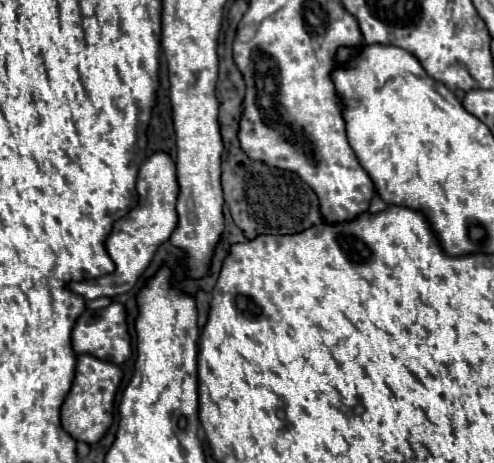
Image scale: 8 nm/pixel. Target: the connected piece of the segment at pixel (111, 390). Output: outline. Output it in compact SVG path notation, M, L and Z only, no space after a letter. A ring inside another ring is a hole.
M80 354L76 364L74 384L62 404L62 428L74 438L86 444L96 444L104 438L108 428L114 422L114 398L122 382L122 370L106 360L100 360L90 354Z

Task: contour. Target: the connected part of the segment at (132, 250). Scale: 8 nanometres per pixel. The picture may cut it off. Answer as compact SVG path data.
M156 152L152 154L138 172L138 182L136 190L140 192L140 202L134 212L130 212L126 218L118 220L114 224L112 234L106 240L106 250L110 258L116 264L116 272L108 276L100 276L98 280L88 280L88 282L74 282L70 284L70 290L78 292L86 300L94 300L100 296L118 296L126 294L132 290L138 282L138 278L144 274L148 268L154 252L162 242L170 238L174 228L178 226L178 214L176 214L176 198L180 192L180 186L176 182L176 164L166 152Z

